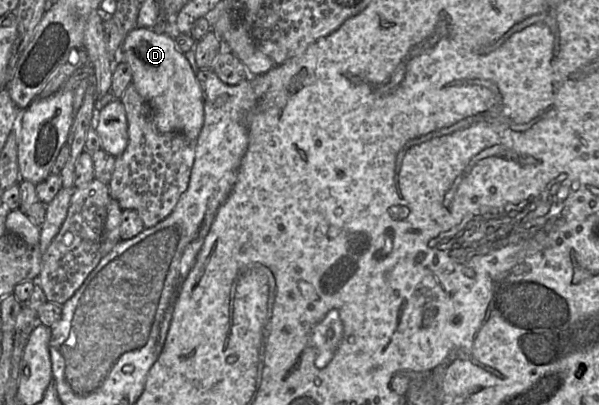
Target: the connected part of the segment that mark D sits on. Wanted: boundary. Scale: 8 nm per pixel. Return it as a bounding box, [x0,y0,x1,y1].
[118,27,204,140]

